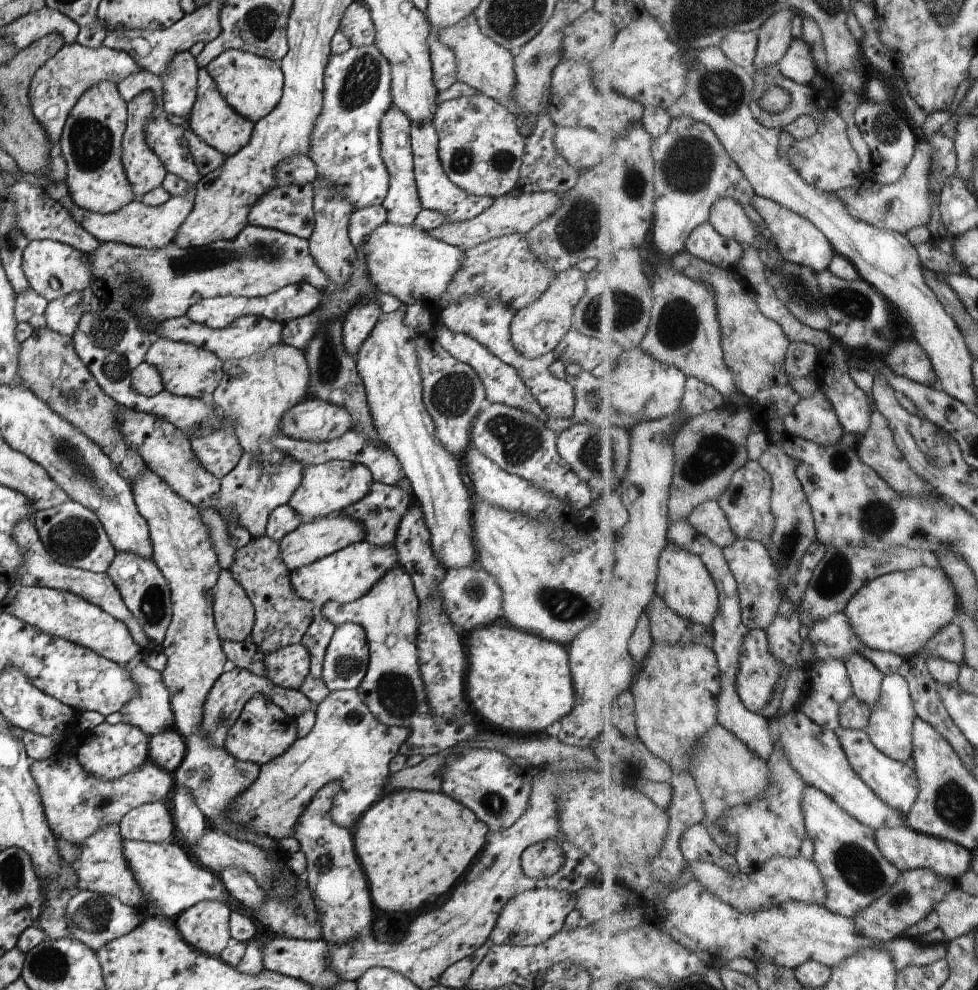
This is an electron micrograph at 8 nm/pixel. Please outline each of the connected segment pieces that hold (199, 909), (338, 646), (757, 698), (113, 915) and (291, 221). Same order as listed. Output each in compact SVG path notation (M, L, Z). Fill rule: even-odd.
M205 900L184 910L173 922L189 945L211 957L218 957L231 939L231 909L222 901Z
M347 622L336 628L321 672L330 692L357 689L366 674L369 654L365 630L359 624Z
M754 628L745 634L740 649L741 657L736 686L741 699L755 713L760 712L761 708L765 707L766 702L771 701L776 683L784 668L770 652L771 644L766 629Z
M80 891L71 898L65 913L71 938L82 941L95 953L107 942L128 934L146 919L138 909L124 904L119 898L92 891Z
M313 183L305 184L304 186L290 185L281 187L274 185L274 188L269 192L266 191L249 210L247 219L251 225L276 229L301 239L308 240L313 231L314 213L313 200L315 197Z

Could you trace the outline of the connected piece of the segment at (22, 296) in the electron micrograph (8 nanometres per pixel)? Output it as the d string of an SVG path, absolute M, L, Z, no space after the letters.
M34 289L16 295L15 317L18 322L29 324L33 330L46 327L45 308L47 300L42 298Z

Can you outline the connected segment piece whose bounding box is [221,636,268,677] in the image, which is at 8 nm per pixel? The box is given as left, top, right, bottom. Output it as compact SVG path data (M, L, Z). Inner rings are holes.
M249 636L246 641L221 641L224 654L239 669L246 669L252 674L266 677L268 667L265 665L265 654Z

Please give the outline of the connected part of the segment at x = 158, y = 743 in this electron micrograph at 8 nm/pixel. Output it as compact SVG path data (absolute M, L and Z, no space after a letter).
M174 728L160 731L149 737L149 758L167 773L174 773L184 760L187 744Z

